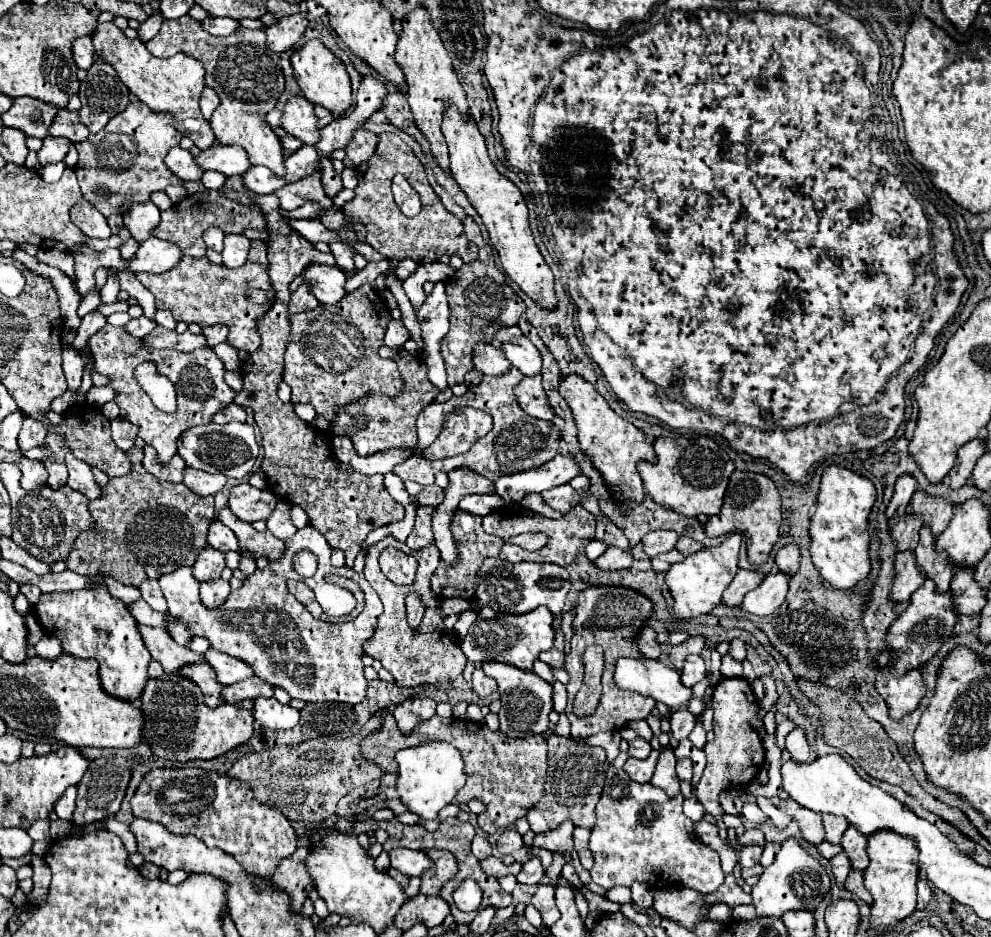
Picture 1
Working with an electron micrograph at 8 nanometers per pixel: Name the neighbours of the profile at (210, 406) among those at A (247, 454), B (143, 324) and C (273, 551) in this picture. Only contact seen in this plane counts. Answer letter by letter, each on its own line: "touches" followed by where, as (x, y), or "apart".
A: touches (188, 430)
B: touches (130, 334)
C: apart

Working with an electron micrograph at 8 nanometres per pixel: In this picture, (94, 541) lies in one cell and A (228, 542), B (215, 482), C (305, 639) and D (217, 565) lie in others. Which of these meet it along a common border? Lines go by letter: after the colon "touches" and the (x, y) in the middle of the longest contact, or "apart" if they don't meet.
A: touches (206, 532)
B: touches (194, 492)
C: touches (174, 570)
D: touches (198, 554)

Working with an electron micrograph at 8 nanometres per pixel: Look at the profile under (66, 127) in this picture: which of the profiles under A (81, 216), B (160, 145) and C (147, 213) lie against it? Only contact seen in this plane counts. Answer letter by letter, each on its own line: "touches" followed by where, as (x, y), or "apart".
A: apart
B: touches (84, 140)
C: apart

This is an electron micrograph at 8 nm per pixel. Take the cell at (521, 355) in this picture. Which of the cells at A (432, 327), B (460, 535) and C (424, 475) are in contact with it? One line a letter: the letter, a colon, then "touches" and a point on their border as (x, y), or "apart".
A: apart
B: apart
C: touches (517, 370)

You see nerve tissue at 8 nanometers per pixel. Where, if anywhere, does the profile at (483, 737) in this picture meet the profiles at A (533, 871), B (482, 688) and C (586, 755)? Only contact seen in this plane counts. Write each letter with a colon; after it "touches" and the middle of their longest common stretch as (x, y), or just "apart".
A: apart
B: apart
C: touches (544, 779)

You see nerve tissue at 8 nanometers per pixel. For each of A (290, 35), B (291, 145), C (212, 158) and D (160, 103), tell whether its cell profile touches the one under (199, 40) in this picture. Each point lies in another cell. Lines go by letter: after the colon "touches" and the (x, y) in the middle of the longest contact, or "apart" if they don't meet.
A: touches (266, 44)
B: touches (279, 141)
C: touches (237, 146)
D: touches (174, 55)

